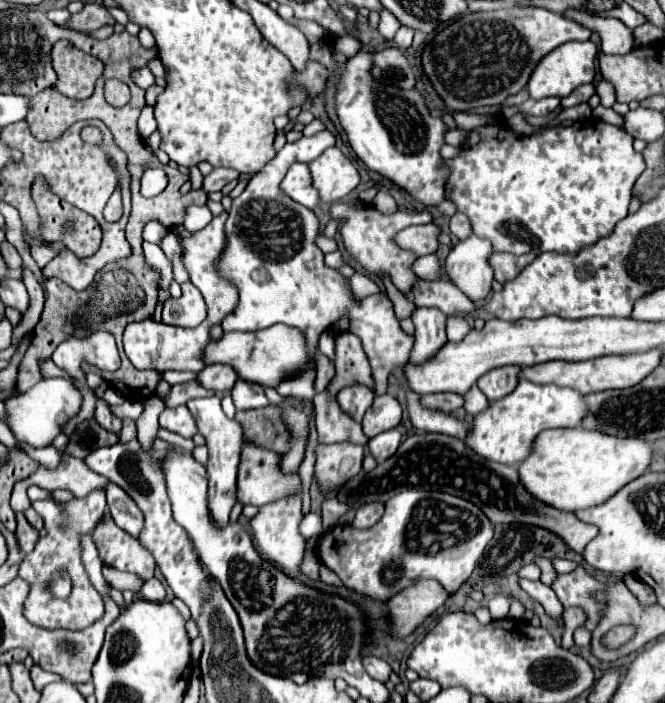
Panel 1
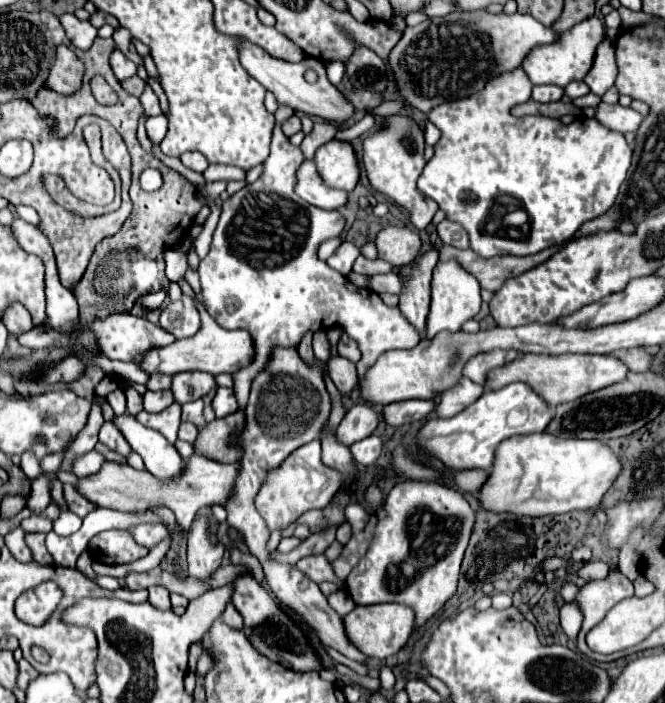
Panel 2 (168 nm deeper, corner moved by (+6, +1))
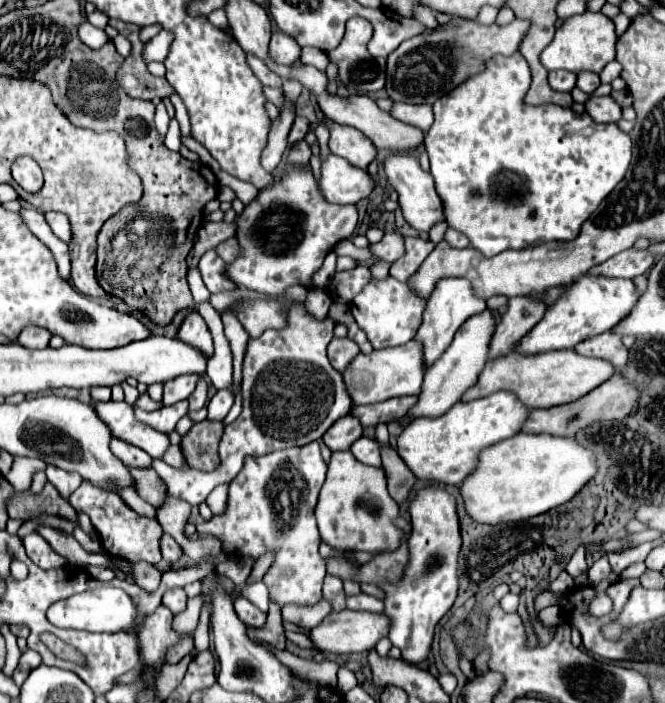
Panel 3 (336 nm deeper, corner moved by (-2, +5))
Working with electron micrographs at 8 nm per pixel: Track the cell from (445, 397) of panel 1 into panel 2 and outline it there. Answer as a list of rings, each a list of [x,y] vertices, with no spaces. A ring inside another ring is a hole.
[[[404,400],[382,408],[382,420],[388,426],[402,426],[414,420],[424,420],[434,410],[432,400]]]

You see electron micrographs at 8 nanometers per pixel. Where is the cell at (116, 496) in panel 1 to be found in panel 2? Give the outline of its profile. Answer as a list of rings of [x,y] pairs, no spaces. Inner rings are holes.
[[[140,524],[140,526],[134,526],[130,530],[132,530],[136,542],[140,542],[146,548],[154,548],[164,536],[168,536],[166,528],[160,524]]]

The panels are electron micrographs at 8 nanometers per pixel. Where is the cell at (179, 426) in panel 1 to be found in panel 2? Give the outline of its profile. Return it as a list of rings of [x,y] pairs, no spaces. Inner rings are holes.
[[[172,404],[158,414],[138,412],[136,420],[152,430],[158,430],[170,444],[174,444],[176,434],[178,434],[178,426],[180,426],[180,404]]]

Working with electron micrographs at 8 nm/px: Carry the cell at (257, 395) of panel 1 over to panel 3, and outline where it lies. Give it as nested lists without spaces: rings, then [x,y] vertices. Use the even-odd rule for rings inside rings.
[[[228,388],[218,390],[208,404],[208,418],[210,420],[224,420],[226,414],[230,412],[232,404],[234,404],[234,394]]]

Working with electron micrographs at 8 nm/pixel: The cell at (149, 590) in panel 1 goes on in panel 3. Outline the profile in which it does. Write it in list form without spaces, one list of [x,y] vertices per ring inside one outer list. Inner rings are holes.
[[[174,588],[174,590],[166,592],[164,598],[162,598],[162,604],[168,606],[174,614],[182,612],[186,608],[186,594],[184,594],[184,590],[182,588]]]

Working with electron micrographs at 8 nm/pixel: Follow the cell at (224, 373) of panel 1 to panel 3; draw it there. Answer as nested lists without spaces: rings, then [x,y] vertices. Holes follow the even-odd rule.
[[[186,374],[186,376],[178,376],[174,380],[164,382],[164,398],[162,398],[164,404],[170,406],[170,404],[176,404],[180,400],[186,400],[194,392],[198,380],[200,380],[200,376]]]

